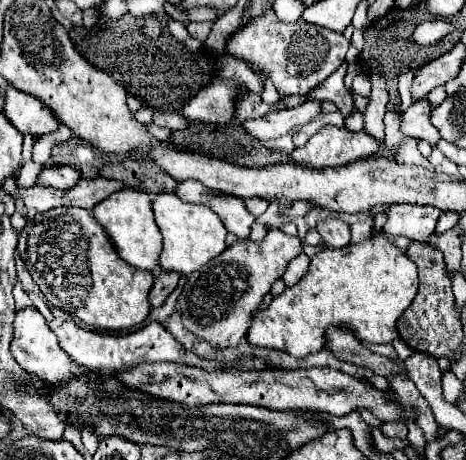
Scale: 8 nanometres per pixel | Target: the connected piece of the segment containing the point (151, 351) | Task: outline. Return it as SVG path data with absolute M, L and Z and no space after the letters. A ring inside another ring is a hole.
M65 321L57 331L59 345L61 349L79 365L85 365L89 369L99 369L99 371L127 371L135 367L137 363L149 363L149 361L177 361L185 365L195 365L207 371L221 369L221 363L199 359L193 353L187 353L179 347L179 343L173 339L173 335L161 325L161 323L149 323L143 329L127 335L107 335L107 333L97 333L91 329L79 327L75 321Z

